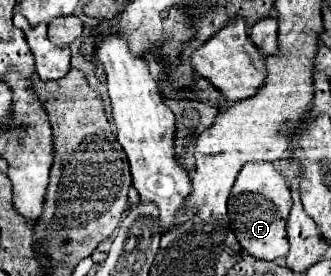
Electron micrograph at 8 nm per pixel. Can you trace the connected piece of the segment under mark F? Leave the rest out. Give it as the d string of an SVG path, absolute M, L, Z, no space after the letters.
M250 162L246 164L232 188L228 200L228 218L232 232L240 246L254 258L262 260L276 260L288 254L288 240L286 240L286 216L290 212L290 188L284 176L274 168L270 162Z

